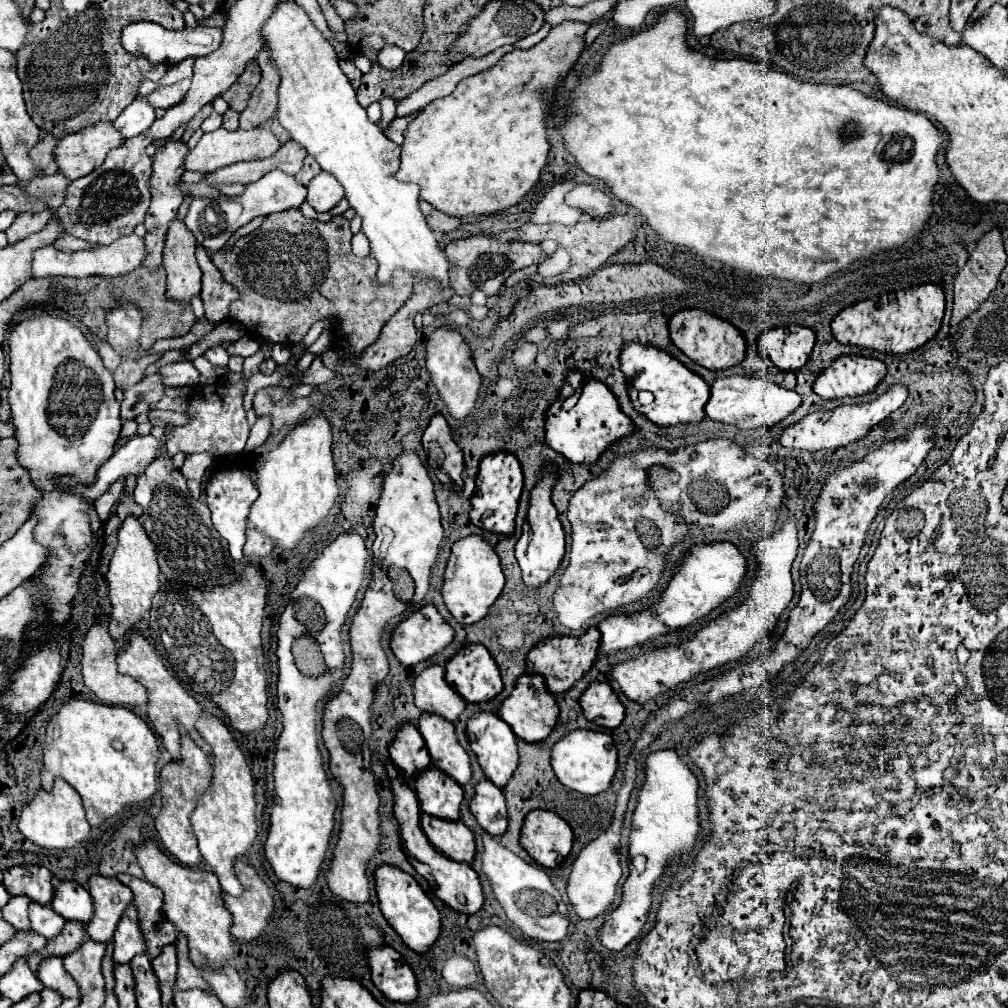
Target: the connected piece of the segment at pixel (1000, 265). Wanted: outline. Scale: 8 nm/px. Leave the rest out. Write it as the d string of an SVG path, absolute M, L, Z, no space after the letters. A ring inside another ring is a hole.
M994 228L978 240L976 248L968 256L968 262L954 278L954 310L952 310L952 322L950 322L952 326L964 320L970 312L974 312L988 298L988 294L996 288L998 276L1004 270L1004 266L1006 266L1006 254L1002 246L1002 234L998 228Z

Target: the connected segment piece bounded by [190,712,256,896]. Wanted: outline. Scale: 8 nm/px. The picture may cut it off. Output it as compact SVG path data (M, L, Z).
M202 712L202 716L196 722L196 730L200 736L210 744L212 748L212 782L208 790L204 790L196 802L196 808L190 816L192 830L198 840L198 850L202 858L208 862L212 872L218 876L222 892L240 896L242 884L238 882L234 874L234 860L242 854L246 854L256 838L256 802L254 802L254 780L248 768L248 762L238 748L238 742L234 740L232 732L224 726L224 722L208 712Z

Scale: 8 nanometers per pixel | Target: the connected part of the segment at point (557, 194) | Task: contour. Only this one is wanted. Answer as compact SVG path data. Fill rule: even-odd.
M564 182L552 186L544 198L538 202L534 212L530 214L530 222L534 224L546 224L546 222L556 222L556 224L576 224L582 218L582 212L578 208L568 208L564 204L564 196L570 188L576 184Z

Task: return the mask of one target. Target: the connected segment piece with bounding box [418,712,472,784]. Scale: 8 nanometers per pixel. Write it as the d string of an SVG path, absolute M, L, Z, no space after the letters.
M428 712L422 714L422 720L418 722L418 730L426 742L426 748L430 752L432 764L452 776L458 784L466 784L472 778L472 768L468 754L458 744L454 726L440 716L430 716Z

